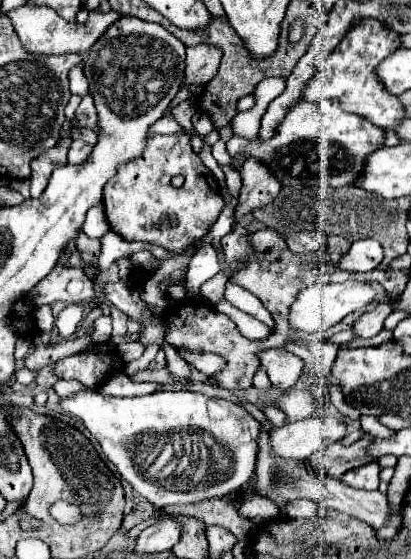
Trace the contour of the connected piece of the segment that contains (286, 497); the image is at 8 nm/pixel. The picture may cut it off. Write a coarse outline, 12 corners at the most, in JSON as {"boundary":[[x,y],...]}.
{"boundary":[[267,428],[259,432],[257,478],[261,498],[277,508],[297,498],[383,528],[391,504],[339,478],[315,476],[299,460],[271,456]]}

